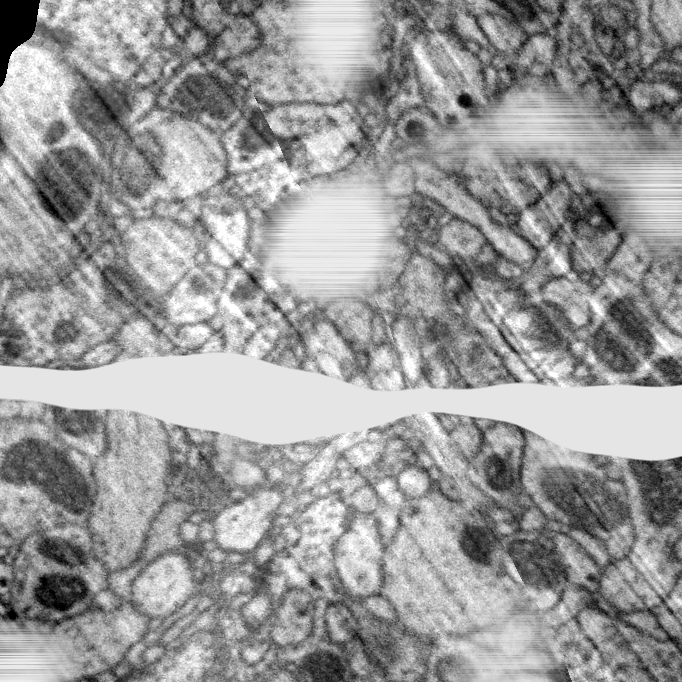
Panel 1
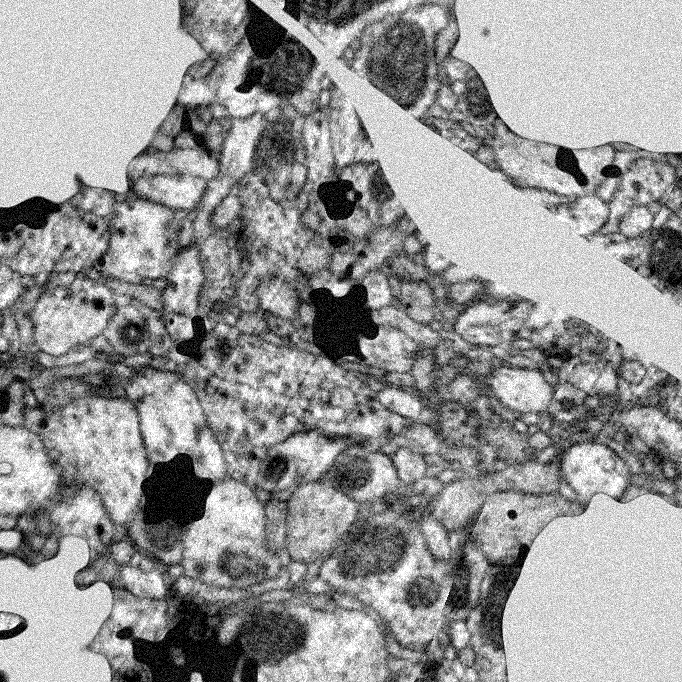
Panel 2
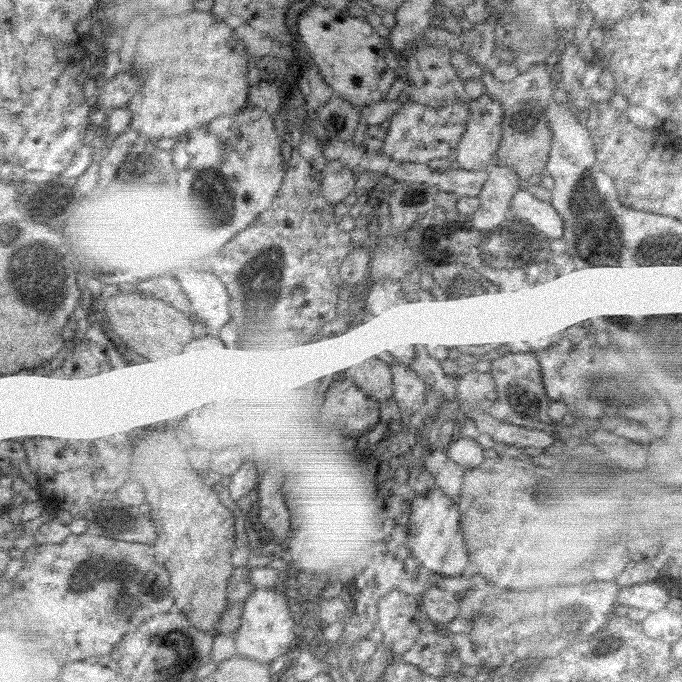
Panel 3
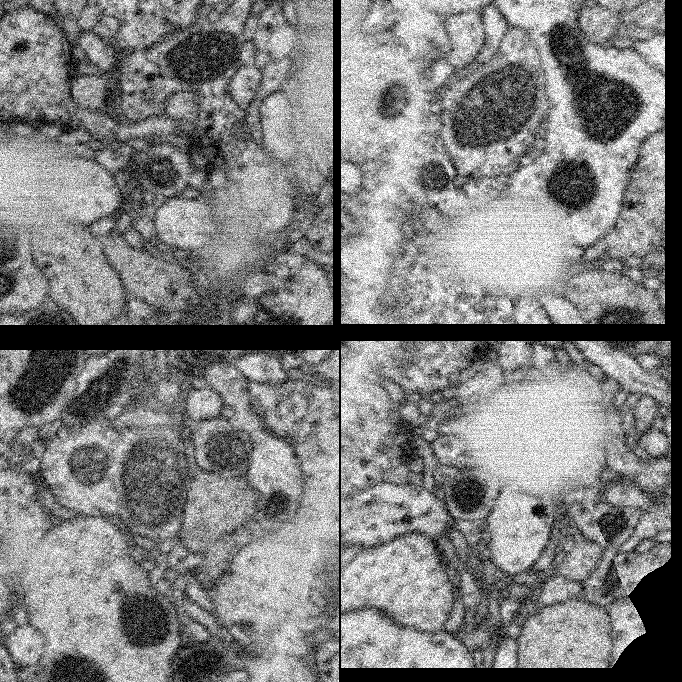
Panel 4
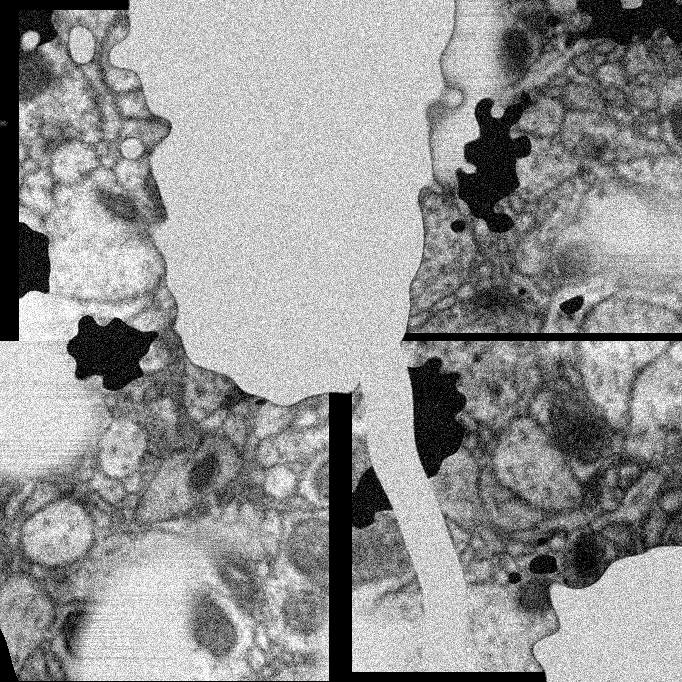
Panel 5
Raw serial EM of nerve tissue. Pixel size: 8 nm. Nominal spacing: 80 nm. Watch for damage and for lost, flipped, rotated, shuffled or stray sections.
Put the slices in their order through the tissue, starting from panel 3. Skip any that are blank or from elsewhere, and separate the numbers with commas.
3, 1, 2, 4, 5

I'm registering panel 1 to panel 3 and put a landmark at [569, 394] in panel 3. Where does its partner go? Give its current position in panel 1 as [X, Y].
[547, 486]

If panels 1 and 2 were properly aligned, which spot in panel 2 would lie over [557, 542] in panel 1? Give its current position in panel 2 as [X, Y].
[453, 74]

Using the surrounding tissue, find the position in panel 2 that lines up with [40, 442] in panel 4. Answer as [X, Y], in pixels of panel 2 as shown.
[455, 644]

